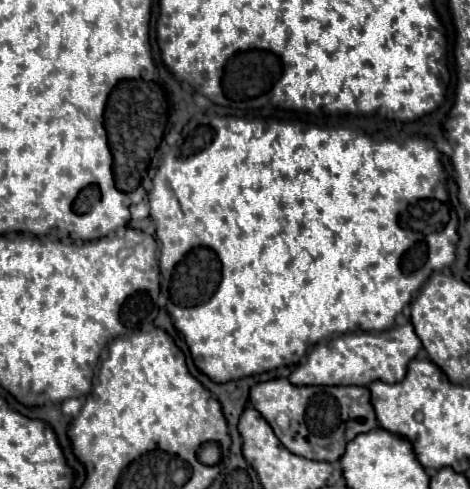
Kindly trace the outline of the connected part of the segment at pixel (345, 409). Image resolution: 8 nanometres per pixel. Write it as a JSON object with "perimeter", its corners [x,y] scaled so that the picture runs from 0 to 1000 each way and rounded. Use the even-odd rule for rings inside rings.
{"perimeter":[[[579,775],[540,787],[532,796],[532,820],[536,832],[562,849],[613,922],[668,943],[715,947],[757,890],[804,873],[787,800],[762,787],[621,787],[613,775]],[[596,849],[609,853],[609,869],[596,865]]]}

